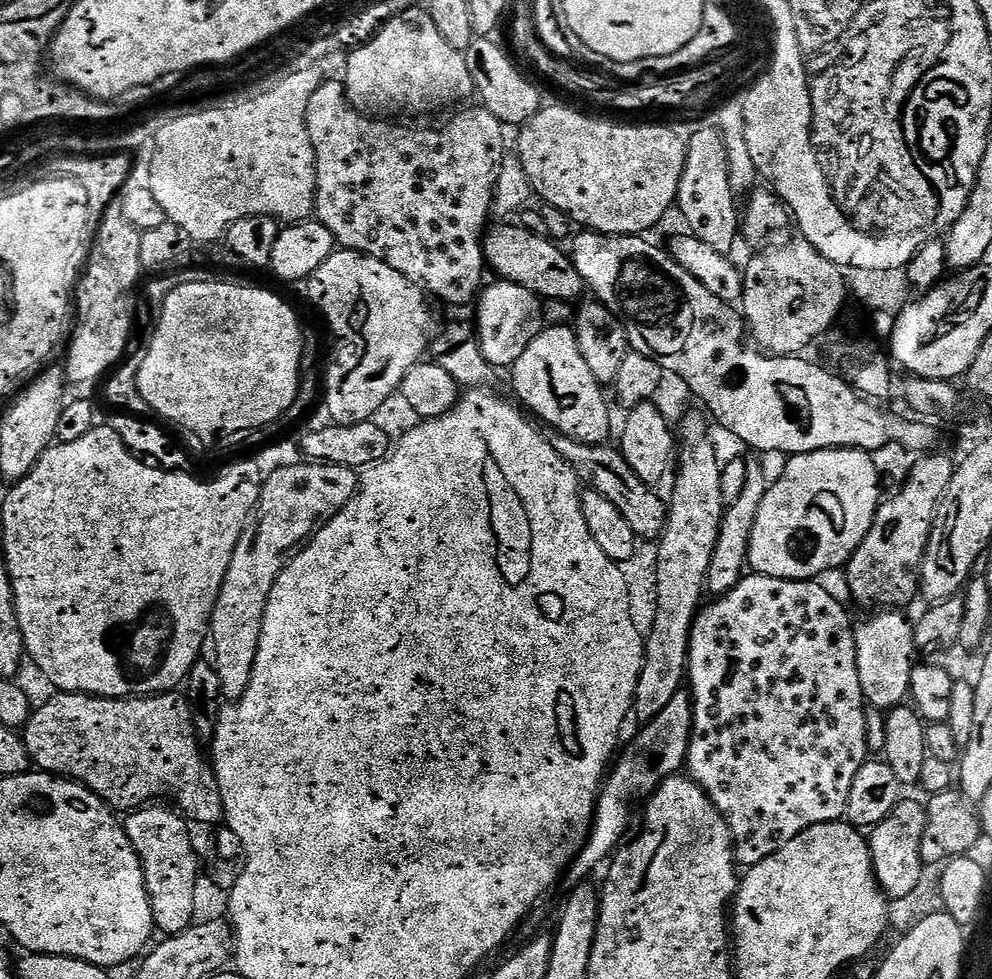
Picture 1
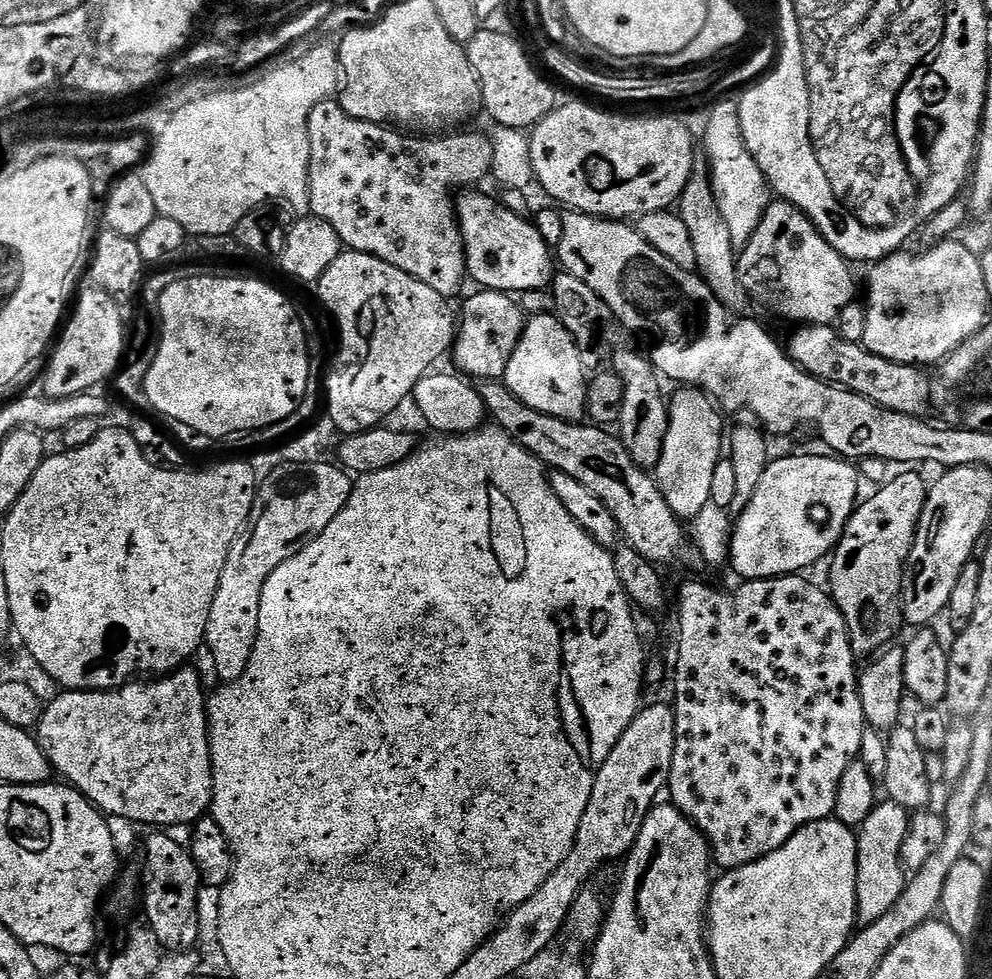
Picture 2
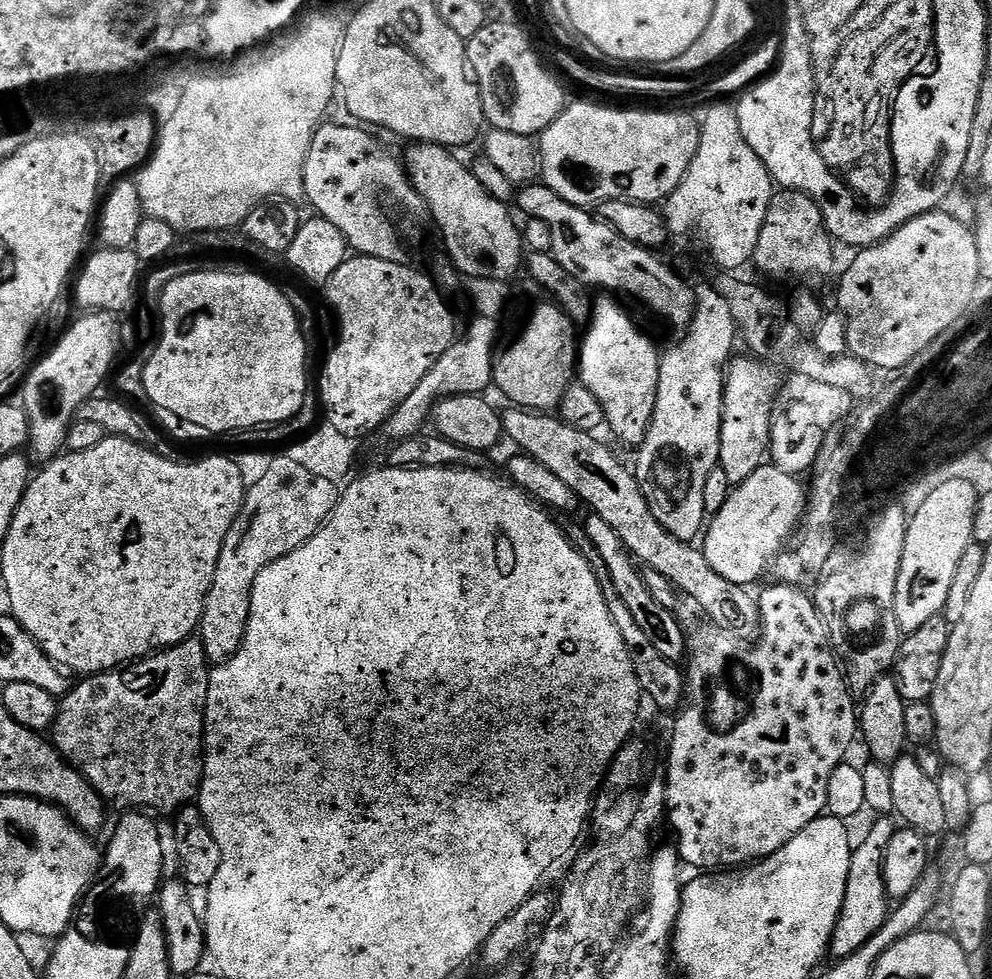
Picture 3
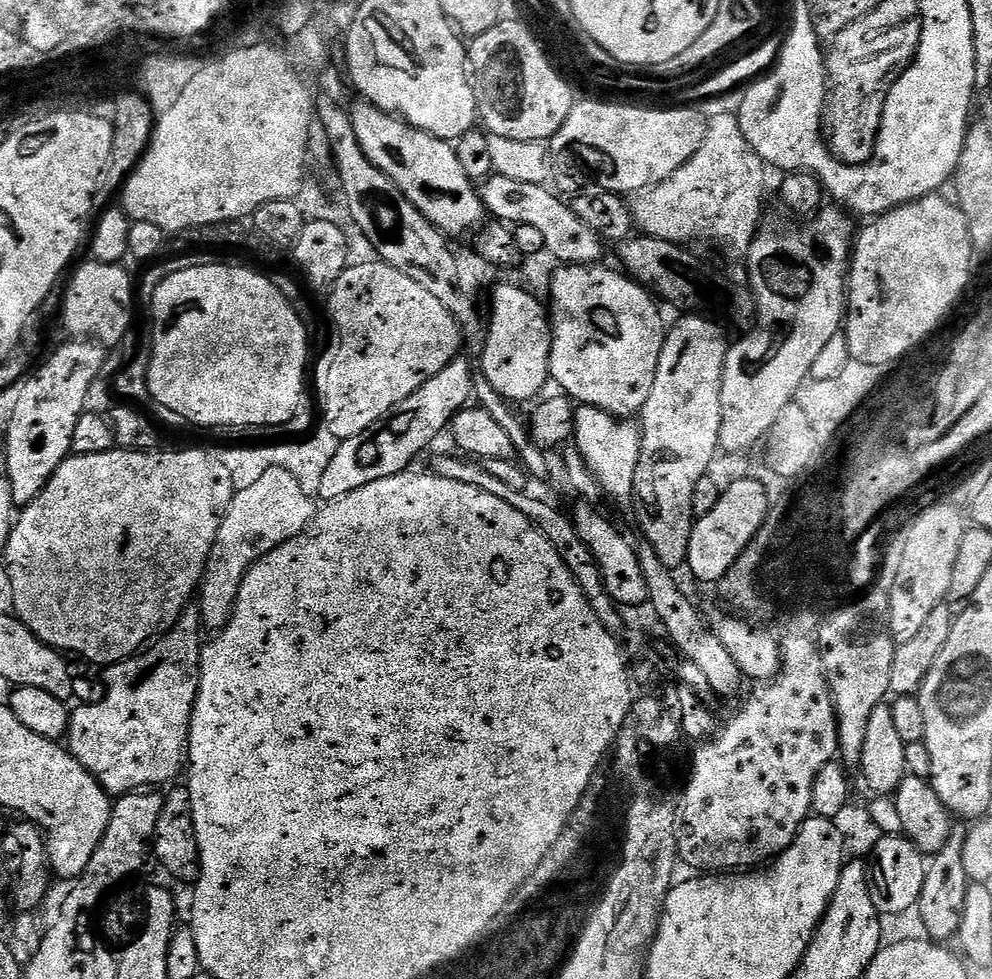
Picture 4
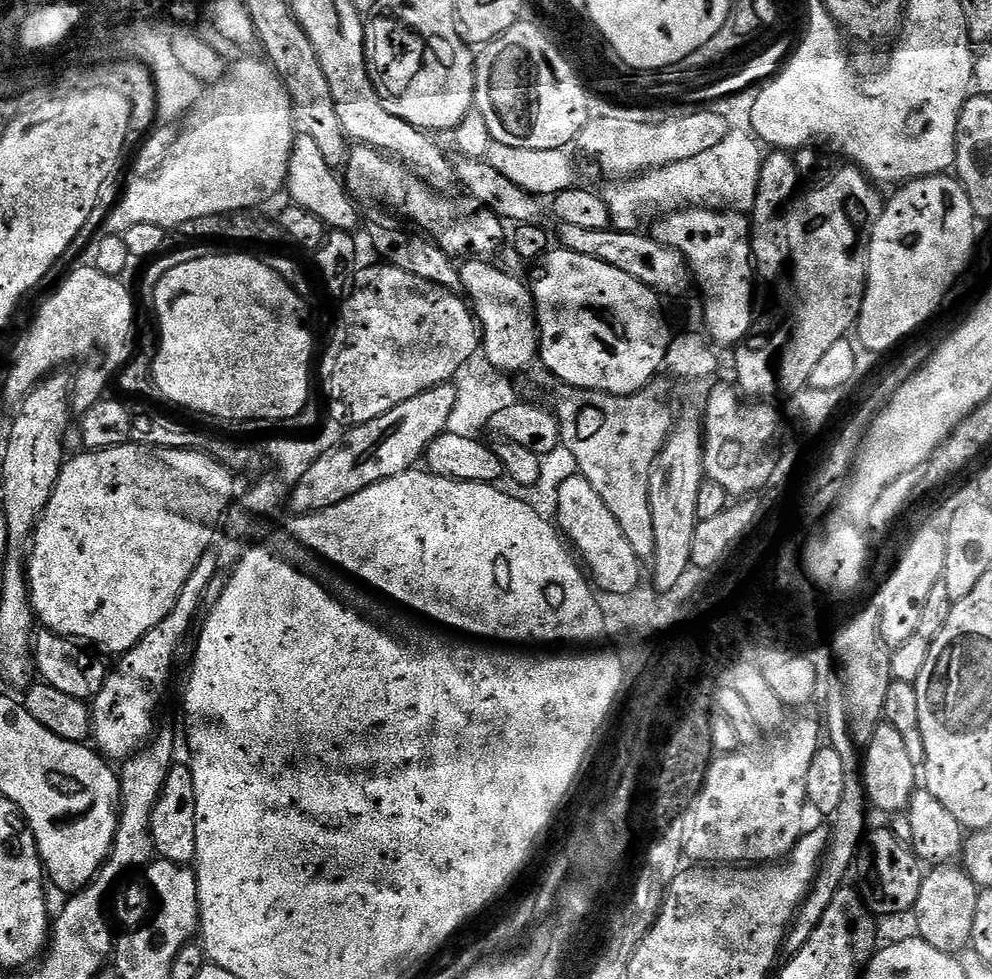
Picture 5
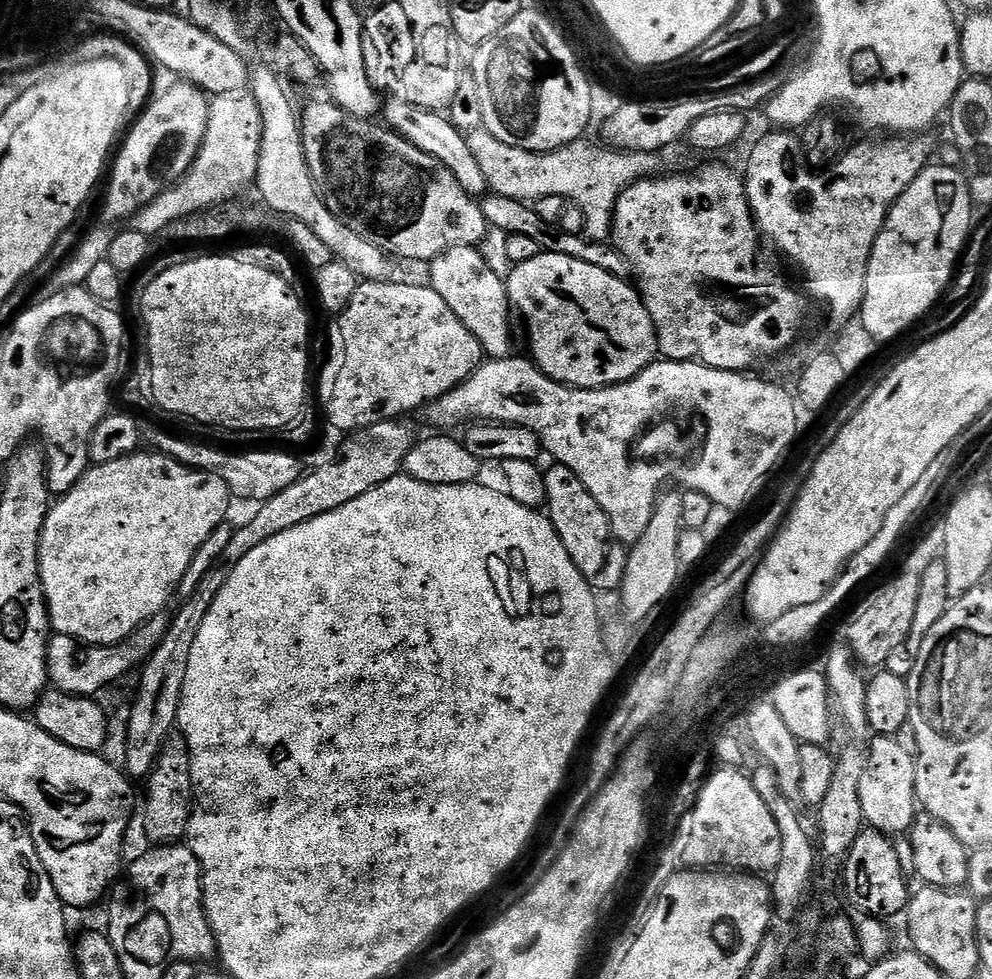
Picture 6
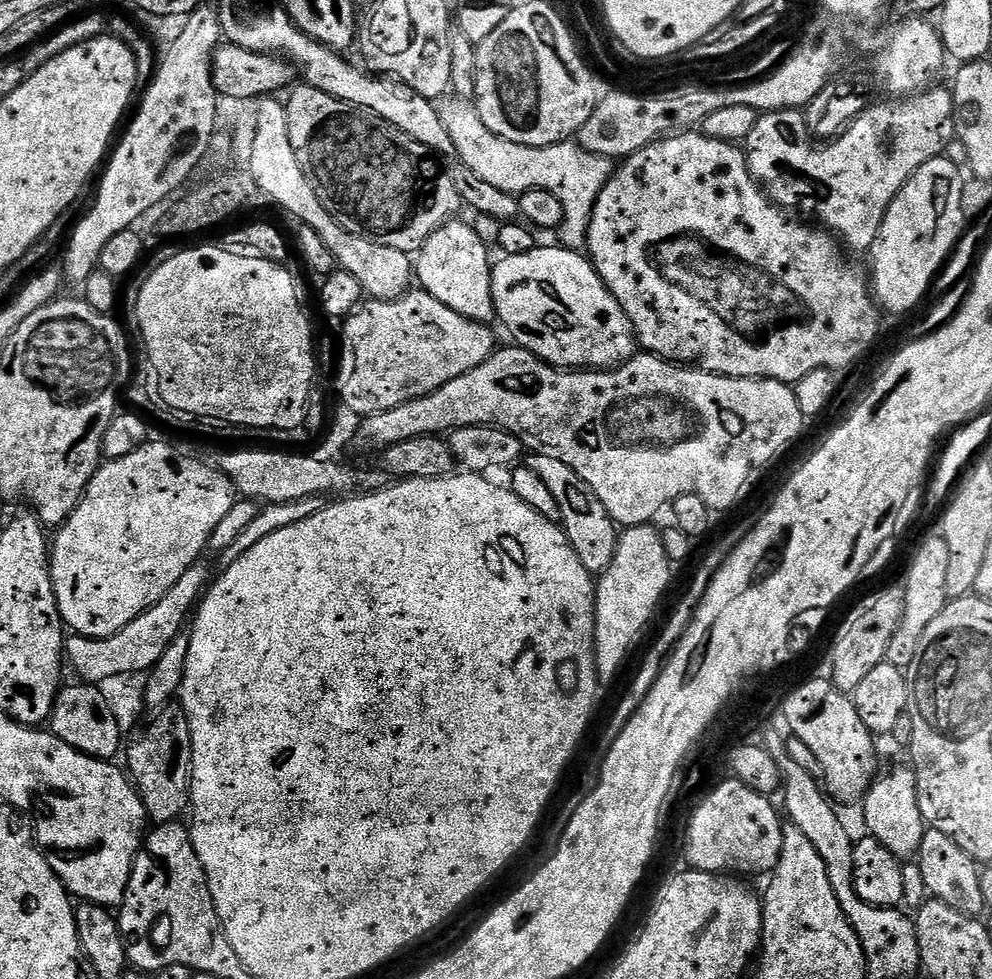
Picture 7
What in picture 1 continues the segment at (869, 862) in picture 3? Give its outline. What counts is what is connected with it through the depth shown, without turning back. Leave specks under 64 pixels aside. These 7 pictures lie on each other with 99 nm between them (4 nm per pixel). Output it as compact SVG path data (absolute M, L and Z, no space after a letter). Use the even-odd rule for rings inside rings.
M901 798L870 830L867 837L868 849L872 855L872 865L876 881L879 882L880 888L889 901L904 900L920 884L920 879L924 876L926 865L922 858L922 830L926 826L926 814L924 813L925 805L916 800Z

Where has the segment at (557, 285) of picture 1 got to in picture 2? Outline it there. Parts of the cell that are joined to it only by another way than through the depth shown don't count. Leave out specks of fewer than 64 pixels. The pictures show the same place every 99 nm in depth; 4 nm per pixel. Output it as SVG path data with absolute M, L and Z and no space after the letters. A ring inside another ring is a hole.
M480 190L461 191L454 200L456 220L460 224L464 243L464 267L470 280L489 292L517 294L516 292L536 292L539 288L547 289L554 275L554 256L546 242L542 242L542 234L538 234L535 223L508 210L495 195L487 196L484 192L476 191Z

